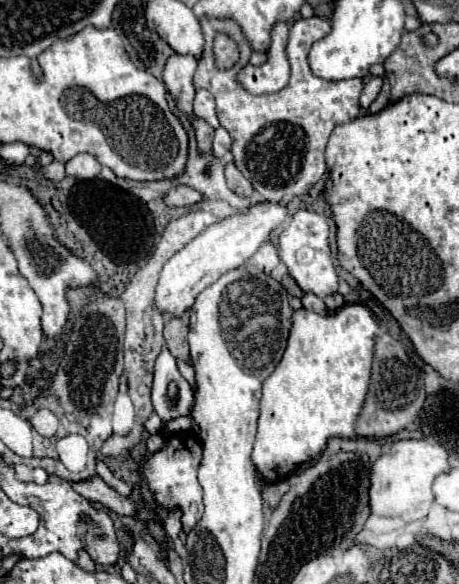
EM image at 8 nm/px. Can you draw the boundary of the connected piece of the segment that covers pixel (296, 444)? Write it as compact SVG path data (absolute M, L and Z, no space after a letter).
M352 303L344 305L336 313L318 315L308 309L296 309L292 313L292 327L288 337L288 347L272 371L272 375L262 385L260 399L260 417L258 417L258 433L254 441L252 461L266 483L276 483L286 479L294 467L316 459L332 437L354 437L356 419L362 411L370 375L374 361L374 345L376 345L378 323L368 307Z

